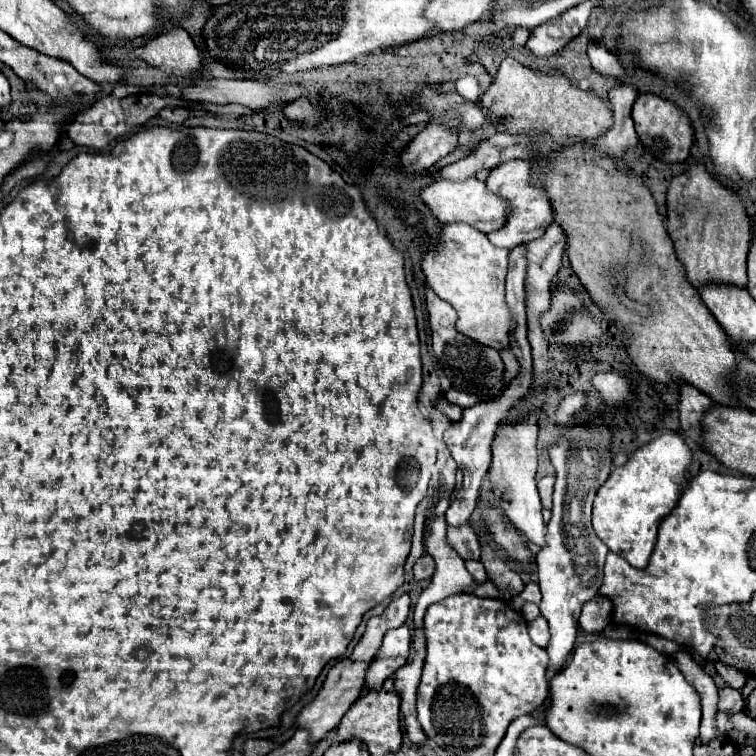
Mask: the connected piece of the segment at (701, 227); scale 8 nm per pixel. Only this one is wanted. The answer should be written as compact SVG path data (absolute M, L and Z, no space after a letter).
M701 162L671 180L667 190L667 216L667 230L677 258L685 264L687 278L695 288L707 284L707 280L747 286L749 216L739 196L715 180Z

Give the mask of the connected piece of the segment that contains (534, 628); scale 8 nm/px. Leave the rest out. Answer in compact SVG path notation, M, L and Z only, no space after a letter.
M539 616L539 618L533 620L533 622L529 622L529 636L531 636L531 640L533 640L537 646L541 646L541 648L545 648L545 646L549 644L551 634L549 634L549 628L547 628L547 622L545 622L543 616Z

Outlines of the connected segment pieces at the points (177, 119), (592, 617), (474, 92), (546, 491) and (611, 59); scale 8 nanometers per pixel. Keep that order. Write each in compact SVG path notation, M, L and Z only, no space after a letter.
M167 106L159 112L159 118L173 124L183 124L189 118L189 110L185 106Z
M597 596L591 602L587 602L581 610L581 618L579 618L579 626L585 632L603 632L605 626L611 622L611 612L613 612L613 604L609 598L605 596Z
M465 76L465 78L455 80L455 92L461 94L465 100L477 102L477 98L481 94L481 86L477 84L477 80L473 76Z
M545 476L545 478L541 478L541 480L537 482L539 494L541 494L541 502L543 502L543 508L551 508L553 484L555 484L555 476Z
M589 42L587 54L589 54L589 60L591 60L593 68L595 68L599 74L611 76L611 78L623 78L623 76L625 76L625 70L623 70L621 64L617 62L615 54L611 54L601 42Z

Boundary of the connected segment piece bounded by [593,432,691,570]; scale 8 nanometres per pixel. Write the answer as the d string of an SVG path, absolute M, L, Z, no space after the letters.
M669 432L669 434L663 434L655 440L651 440L637 452L633 452L629 456L627 464L621 468L615 468L611 472L611 476L607 478L607 482L599 488L595 502L593 502L593 530L595 530L597 538L601 538L601 542L607 544L607 548L611 552L623 556L633 568L641 570L647 566L647 560L649 560L651 550L657 540L657 526L675 508L679 494L681 494L677 480L683 480L683 474L685 474L689 462L691 462L691 450L677 434Z

